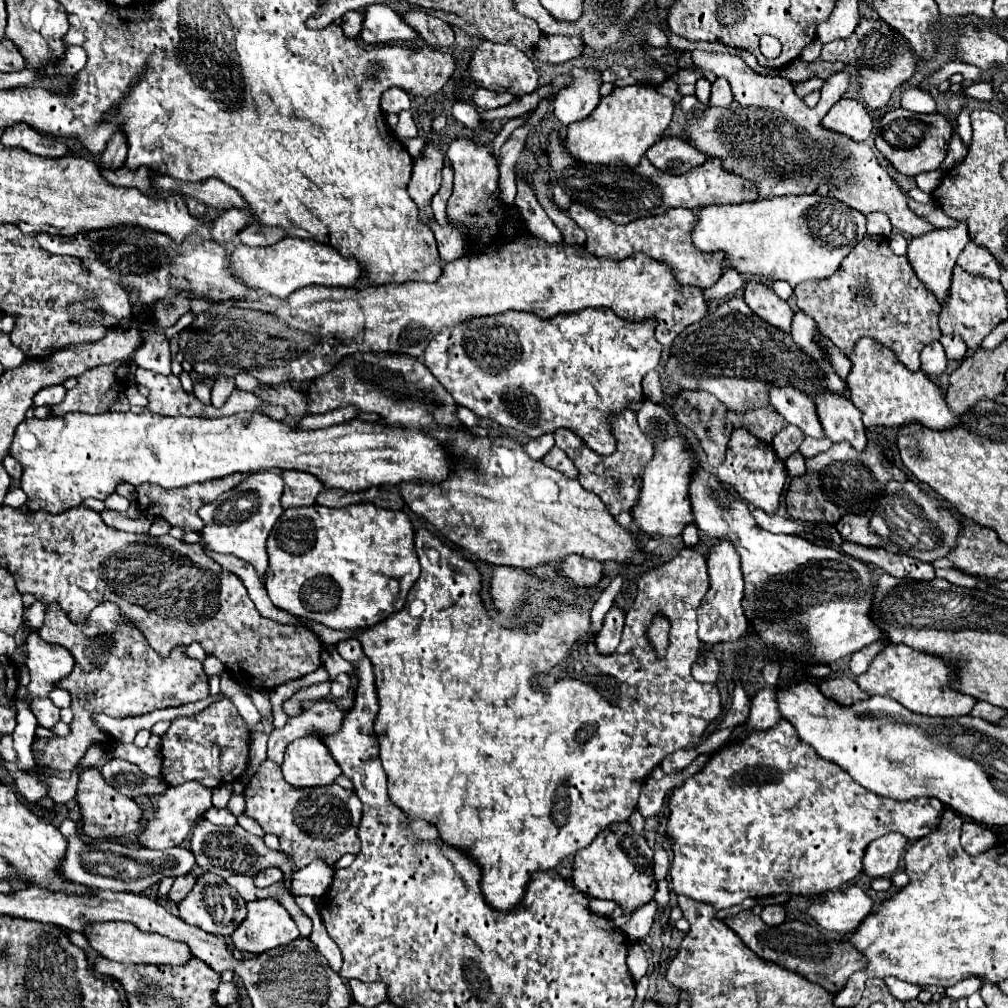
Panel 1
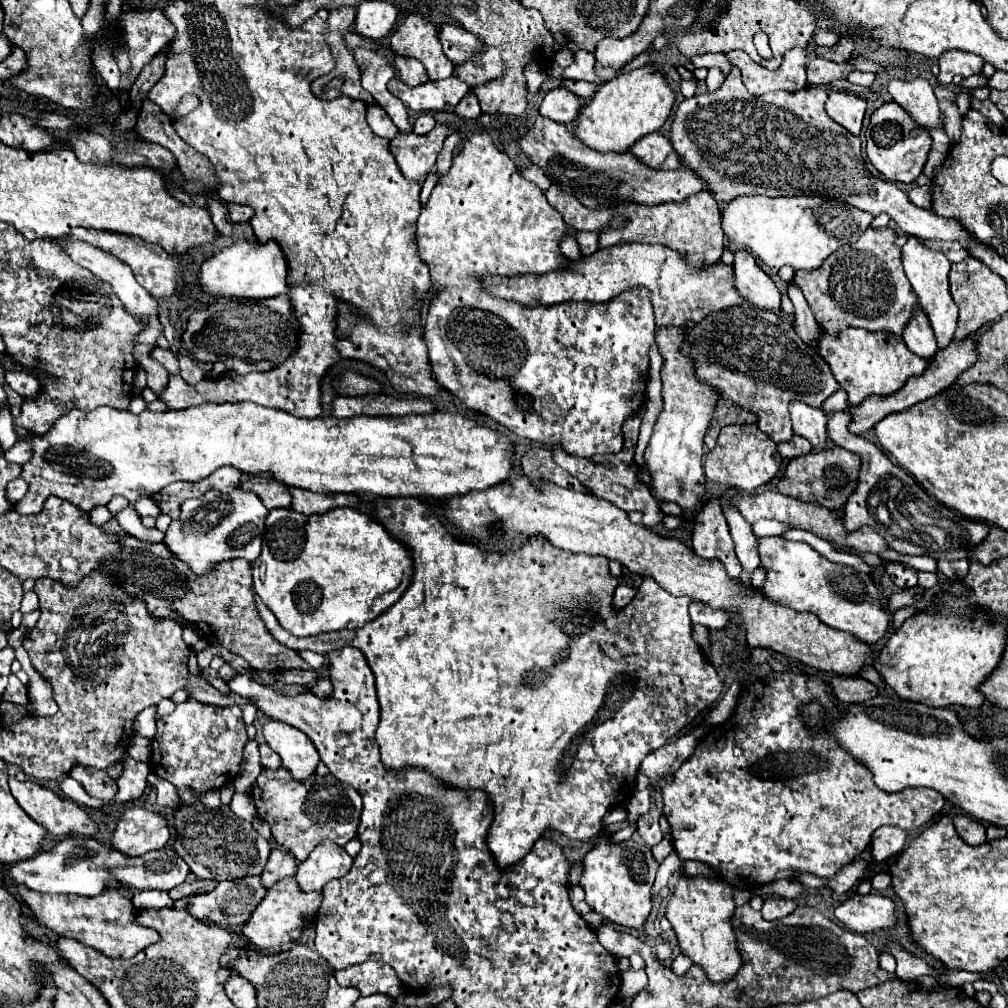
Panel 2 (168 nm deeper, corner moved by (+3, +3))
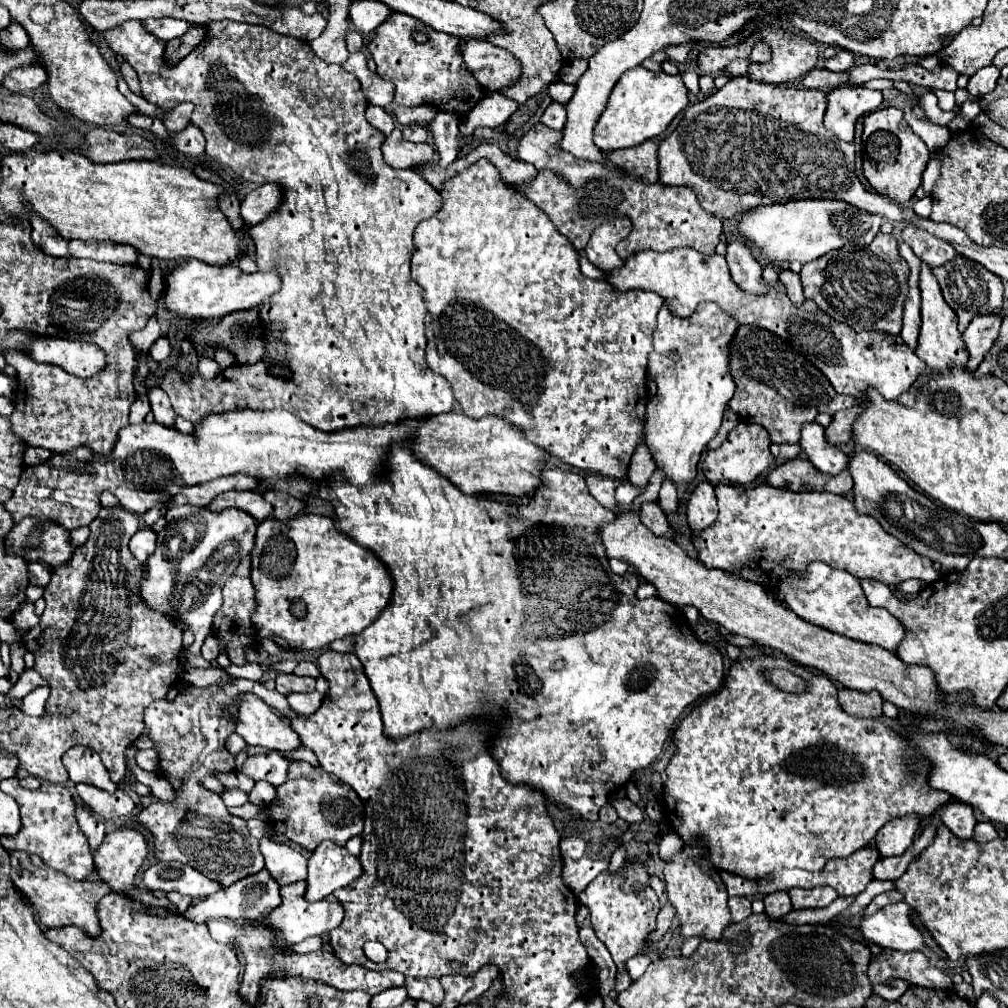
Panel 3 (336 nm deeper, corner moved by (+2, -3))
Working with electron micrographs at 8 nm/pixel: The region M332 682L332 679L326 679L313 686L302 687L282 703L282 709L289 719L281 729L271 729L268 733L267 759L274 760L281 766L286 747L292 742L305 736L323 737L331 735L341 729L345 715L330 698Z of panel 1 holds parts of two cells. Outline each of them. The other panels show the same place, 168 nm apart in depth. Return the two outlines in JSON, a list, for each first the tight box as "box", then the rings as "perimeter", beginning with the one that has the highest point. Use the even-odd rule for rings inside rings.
[{"box":[282,679,332,718],"perimeter":[[[326,679],[313,686],[305,686],[295,691],[294,695],[290,695],[290,698],[282,703],[282,709],[287,718],[300,716],[309,705],[329,699],[332,682],[332,679]]]},{"box":[267,699,345,766],"perimeter":[[[331,699],[313,703],[300,716],[288,719],[281,729],[271,729],[268,733],[267,759],[281,766],[286,747],[292,742],[305,736],[323,737],[338,732],[345,715]]]}]

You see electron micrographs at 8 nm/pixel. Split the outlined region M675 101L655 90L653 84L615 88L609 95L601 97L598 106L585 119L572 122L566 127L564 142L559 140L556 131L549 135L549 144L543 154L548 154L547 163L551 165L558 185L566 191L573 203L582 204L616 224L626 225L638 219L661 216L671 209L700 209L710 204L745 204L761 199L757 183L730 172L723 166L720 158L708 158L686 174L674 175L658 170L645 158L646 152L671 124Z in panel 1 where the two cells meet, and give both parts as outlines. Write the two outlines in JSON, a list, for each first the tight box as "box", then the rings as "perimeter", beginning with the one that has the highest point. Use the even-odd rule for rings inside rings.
[{"box":[563,84,675,167],"perimeter":[[[653,84],[626,86],[615,88],[609,95],[601,97],[598,106],[585,119],[572,122],[566,127],[566,138],[563,145],[567,152],[579,162],[588,165],[616,166],[625,165],[636,167],[650,147],[664,137],[664,132],[671,124],[675,101],[655,90]]]},{"box":[543,131,761,225],"perimeter":[[[552,131],[549,135],[549,144],[543,154],[548,154],[547,163],[551,165],[553,174],[556,176],[558,185],[566,191],[566,194],[573,203],[582,204],[588,210],[592,210],[605,218],[610,218],[616,224],[626,225],[638,219],[661,216],[671,209],[700,209],[702,206],[710,204],[745,204],[757,202],[761,199],[758,191],[757,183],[751,179],[744,178],[739,174],[730,172],[723,166],[720,158],[708,158],[701,165],[695,166],[693,170],[689,170],[686,174],[674,175],[662,170],[658,170],[645,157],[642,158],[638,166],[631,167],[625,165],[603,166],[588,165],[585,162],[579,162],[567,152],[563,142],[559,140],[556,131]]]}]

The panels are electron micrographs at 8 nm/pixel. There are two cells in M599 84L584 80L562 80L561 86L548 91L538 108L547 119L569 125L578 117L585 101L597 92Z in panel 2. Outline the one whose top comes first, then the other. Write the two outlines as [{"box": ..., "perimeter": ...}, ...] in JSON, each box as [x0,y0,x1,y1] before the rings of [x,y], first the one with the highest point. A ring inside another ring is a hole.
[{"box":[561,80,599,101],"perimeter":[[[562,80],[561,87],[567,89],[567,91],[571,91],[573,95],[577,95],[580,99],[584,99],[584,101],[589,100],[590,97],[597,92],[599,84],[592,83],[584,80]]]},{"box":[538,86,584,125],"perimeter":[[[560,86],[548,91],[538,108],[538,114],[557,123],[569,125],[576,120],[584,105],[584,99]]]}]

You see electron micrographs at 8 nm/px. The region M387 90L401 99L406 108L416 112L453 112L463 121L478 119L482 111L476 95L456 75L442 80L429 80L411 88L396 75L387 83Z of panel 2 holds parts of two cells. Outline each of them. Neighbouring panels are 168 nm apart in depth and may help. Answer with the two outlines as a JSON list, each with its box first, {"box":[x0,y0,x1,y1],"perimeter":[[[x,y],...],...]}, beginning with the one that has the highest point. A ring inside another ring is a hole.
[{"box":[387,75,469,112],"perimeter":[[[396,75],[387,83],[387,90],[401,99],[406,108],[416,112],[450,112],[460,99],[469,93],[469,86],[456,75],[442,80],[429,80],[424,85],[411,88]]]},{"box":[451,90,482,121],"perimeter":[[[470,90],[469,93],[466,93],[465,97],[460,99],[459,103],[455,105],[455,108],[452,108],[451,112],[455,113],[463,121],[478,119],[482,113],[479,100],[476,99],[476,95]]]}]

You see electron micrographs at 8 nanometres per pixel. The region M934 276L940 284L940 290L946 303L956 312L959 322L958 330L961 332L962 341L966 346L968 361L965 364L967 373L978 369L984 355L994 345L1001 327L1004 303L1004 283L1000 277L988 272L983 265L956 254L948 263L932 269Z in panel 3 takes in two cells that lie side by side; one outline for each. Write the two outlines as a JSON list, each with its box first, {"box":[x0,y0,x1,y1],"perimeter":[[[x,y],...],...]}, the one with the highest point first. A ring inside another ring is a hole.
[{"box":[932,254,1004,332],"perimeter":[[[956,254],[948,263],[932,269],[940,284],[940,290],[946,303],[956,312],[959,322],[958,330],[964,332],[974,317],[1001,314],[1004,303],[1004,283],[1000,277],[988,272],[983,265]]]},{"box":[961,314,1002,373],"perimeter":[[[1001,314],[974,317],[966,330],[961,332],[968,353],[968,361],[965,364],[967,373],[973,373],[978,369],[980,362],[984,360],[984,355],[996,342],[1002,319]]]}]

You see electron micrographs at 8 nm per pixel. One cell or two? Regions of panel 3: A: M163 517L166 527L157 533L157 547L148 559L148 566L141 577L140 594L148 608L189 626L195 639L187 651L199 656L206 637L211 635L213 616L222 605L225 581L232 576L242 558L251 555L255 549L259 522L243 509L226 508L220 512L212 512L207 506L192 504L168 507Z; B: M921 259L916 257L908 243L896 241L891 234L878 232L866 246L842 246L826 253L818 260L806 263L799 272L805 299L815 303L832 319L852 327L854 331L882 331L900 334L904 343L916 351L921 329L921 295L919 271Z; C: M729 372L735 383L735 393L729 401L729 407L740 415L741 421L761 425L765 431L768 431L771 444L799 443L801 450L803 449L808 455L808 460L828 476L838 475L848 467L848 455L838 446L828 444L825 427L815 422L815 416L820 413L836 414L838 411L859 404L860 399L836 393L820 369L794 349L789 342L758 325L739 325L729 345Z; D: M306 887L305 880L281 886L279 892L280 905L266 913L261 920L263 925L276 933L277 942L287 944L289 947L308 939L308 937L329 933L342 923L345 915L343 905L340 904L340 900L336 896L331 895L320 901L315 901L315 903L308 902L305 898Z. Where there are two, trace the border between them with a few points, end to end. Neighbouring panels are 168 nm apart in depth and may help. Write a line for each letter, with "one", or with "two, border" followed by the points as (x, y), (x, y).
A: one
B: two, border (899, 242), (899, 254), (908, 265), (908, 291), (903, 303), (900, 333)
C: two, border (814, 422), (807, 422), (800, 428), (799, 442)
D: one

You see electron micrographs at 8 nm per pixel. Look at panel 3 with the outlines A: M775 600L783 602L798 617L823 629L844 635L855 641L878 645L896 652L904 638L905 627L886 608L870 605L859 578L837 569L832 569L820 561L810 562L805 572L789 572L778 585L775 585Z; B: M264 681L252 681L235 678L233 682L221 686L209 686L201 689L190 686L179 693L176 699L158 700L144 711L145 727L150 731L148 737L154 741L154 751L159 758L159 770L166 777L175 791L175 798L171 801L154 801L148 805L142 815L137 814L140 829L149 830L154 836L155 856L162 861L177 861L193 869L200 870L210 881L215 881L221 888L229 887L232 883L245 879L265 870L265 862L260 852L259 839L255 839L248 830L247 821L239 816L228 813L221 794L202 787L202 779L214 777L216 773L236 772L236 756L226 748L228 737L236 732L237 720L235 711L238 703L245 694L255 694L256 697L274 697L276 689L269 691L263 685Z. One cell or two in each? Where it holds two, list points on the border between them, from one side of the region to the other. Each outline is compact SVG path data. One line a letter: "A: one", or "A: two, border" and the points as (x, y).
A: one
B: one

